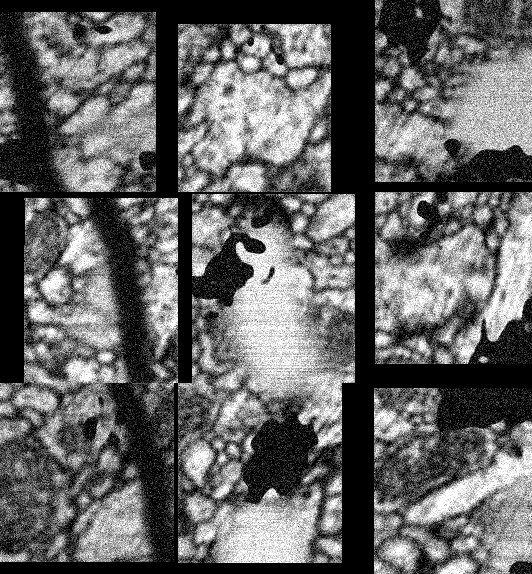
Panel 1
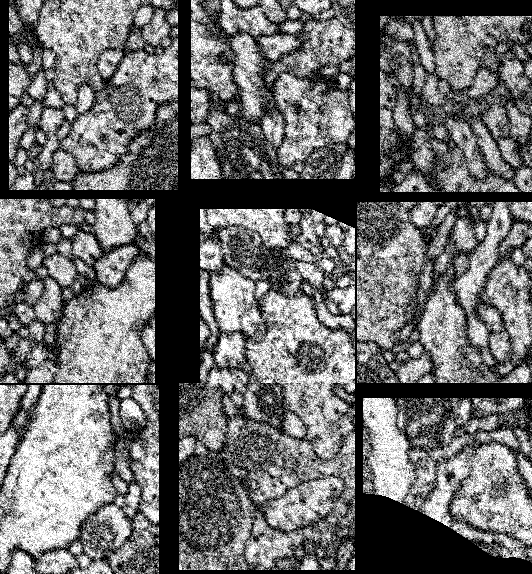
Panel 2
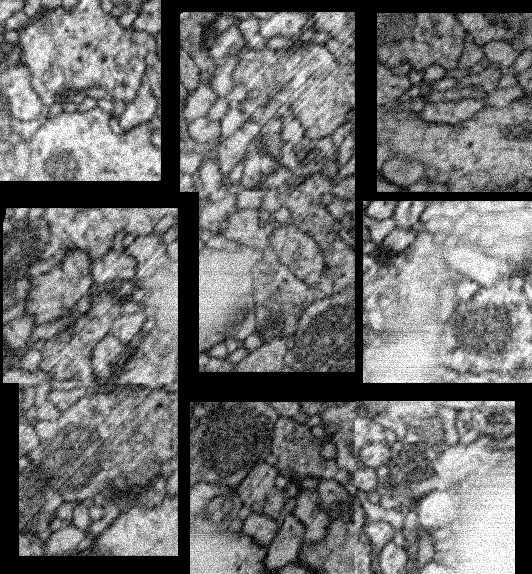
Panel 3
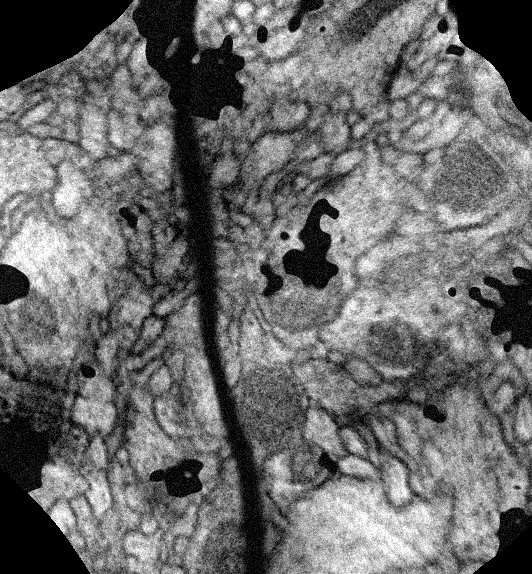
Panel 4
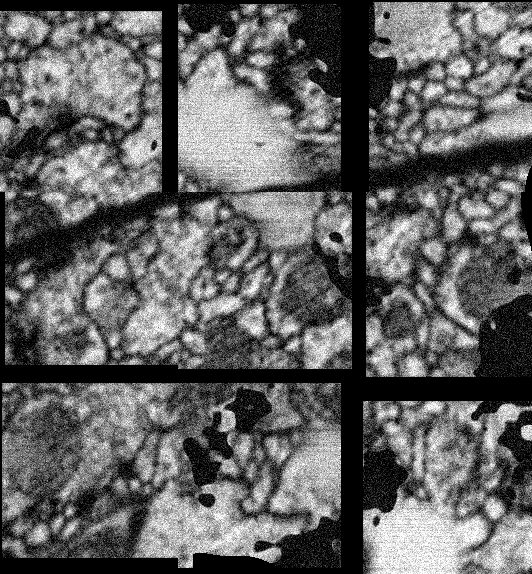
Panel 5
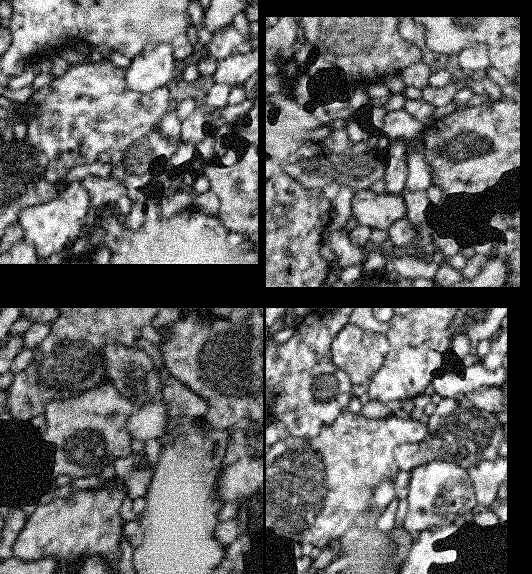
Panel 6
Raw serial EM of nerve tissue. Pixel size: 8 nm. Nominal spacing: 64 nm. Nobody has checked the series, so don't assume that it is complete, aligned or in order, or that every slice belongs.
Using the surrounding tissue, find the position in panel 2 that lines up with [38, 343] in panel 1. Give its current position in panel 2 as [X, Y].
[495, 214]

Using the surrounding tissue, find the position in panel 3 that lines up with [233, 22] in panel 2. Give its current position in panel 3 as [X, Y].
[319, 526]

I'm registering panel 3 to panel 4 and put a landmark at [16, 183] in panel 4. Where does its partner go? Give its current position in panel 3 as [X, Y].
[103, 77]

